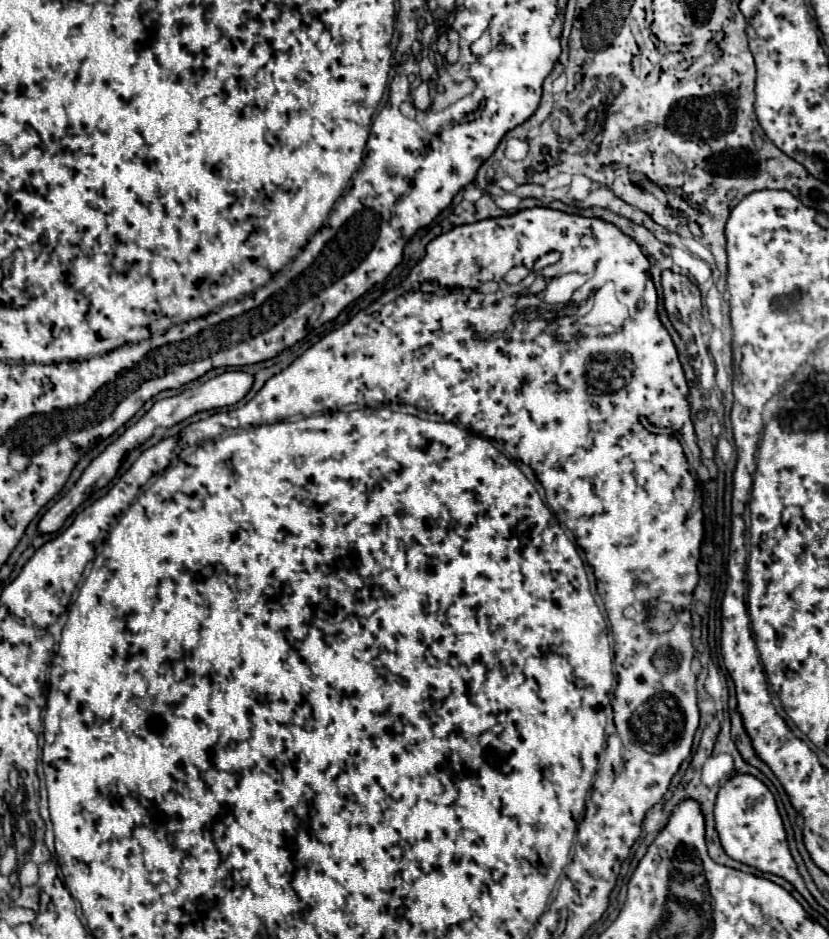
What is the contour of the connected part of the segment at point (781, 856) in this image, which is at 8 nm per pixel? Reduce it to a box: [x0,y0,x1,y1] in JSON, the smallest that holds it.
[714,775,804,885]

